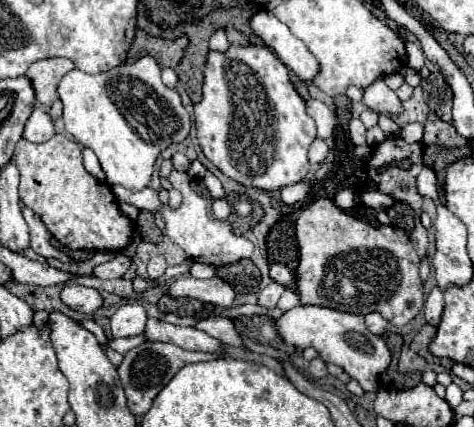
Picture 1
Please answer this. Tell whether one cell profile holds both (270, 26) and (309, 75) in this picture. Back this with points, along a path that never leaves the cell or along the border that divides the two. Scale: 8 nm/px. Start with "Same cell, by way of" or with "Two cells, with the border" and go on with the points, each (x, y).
Same cell, by way of (282, 39)

